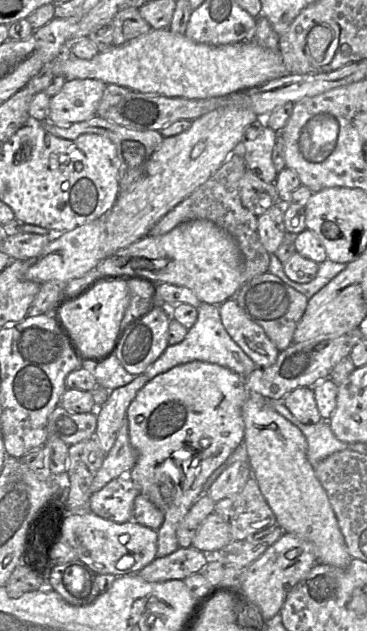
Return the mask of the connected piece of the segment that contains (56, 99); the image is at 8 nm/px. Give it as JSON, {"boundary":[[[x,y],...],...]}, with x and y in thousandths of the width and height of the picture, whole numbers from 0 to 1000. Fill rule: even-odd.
{"boundary":[[[262,125],[180,127],[169,141],[136,154],[131,192],[158,198],[240,190],[264,181],[289,133]]]}

